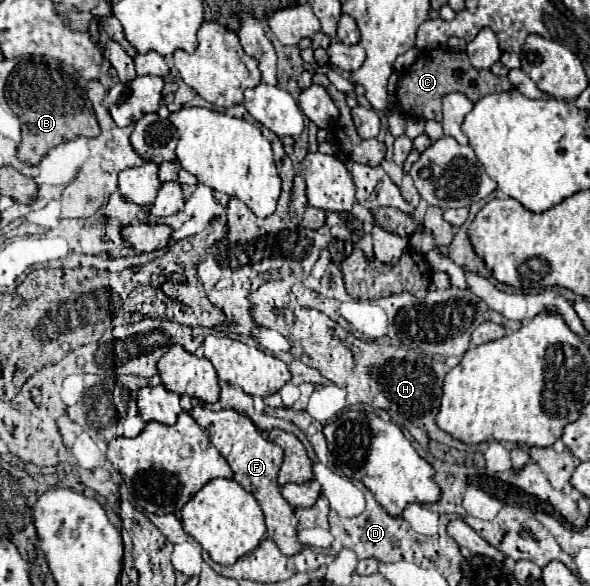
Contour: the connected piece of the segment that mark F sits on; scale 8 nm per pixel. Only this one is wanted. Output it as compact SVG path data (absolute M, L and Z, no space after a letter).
M195 405L189 415L197 421L197 425L207 433L211 443L217 447L217 451L227 459L235 473L235 481L243 485L249 493L255 495L257 503L263 509L265 515L265 525L267 525L267 537L273 539L279 547L281 553L293 555L303 549L301 541L297 539L297 529L299 521L295 517L295 509L283 499L277 483L277 473L283 463L283 453L279 445L273 445L255 425L245 417L243 413L237 413L235 409L221 409L221 411L211 411L203 405Z

